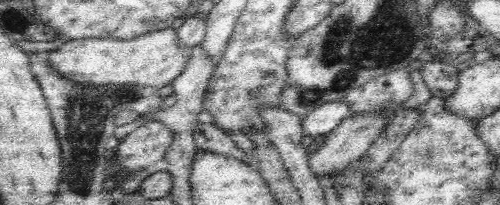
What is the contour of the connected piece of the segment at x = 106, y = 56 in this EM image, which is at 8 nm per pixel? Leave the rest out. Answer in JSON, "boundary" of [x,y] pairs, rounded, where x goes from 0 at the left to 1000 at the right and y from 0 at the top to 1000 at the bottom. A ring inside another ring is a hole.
{"boundary":[[[356,112],[316,156],[296,156],[264,195],[226,185],[164,185],[128,195],[132,215],[94,263],[94,298],[120,371],[156,410],[184,420],[256,415],[298,420],[320,439],[360,371],[370,327],[378,244],[354,200]]]}

